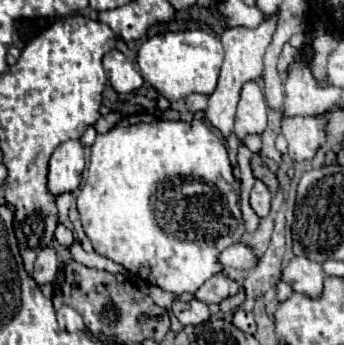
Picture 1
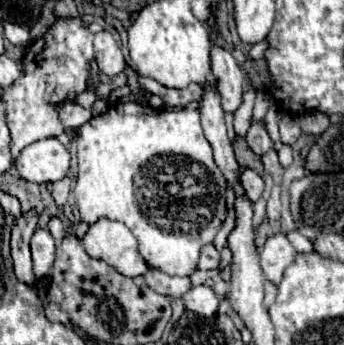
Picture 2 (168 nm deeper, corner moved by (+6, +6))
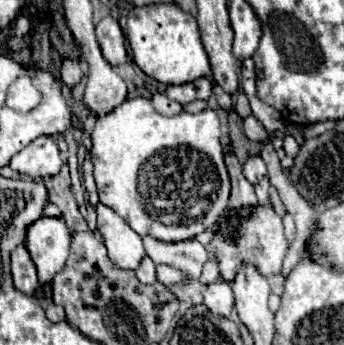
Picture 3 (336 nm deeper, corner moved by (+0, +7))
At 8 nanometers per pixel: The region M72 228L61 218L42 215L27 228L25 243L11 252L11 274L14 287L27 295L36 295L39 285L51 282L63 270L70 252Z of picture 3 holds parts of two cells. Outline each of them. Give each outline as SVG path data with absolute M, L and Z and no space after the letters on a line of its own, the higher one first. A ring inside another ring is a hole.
M42 215L27 228L25 243L31 259L36 267L39 285L51 282L54 275L63 270L70 252L72 228L61 218L51 218Z
M26 243L19 244L11 252L11 274L14 287L27 295L36 295L39 288L34 261L31 259Z

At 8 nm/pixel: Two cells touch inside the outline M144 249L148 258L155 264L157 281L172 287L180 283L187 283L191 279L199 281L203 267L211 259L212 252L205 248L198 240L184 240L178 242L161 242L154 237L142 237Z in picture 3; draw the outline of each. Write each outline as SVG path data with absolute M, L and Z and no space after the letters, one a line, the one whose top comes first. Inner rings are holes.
M144 236L142 241L147 257L151 258L155 265L167 264L197 281L212 255L210 248L205 248L195 239L167 243Z
M167 264L155 265L157 281L165 284L167 287L172 287L180 283L187 283L191 280L186 273L170 267Z

